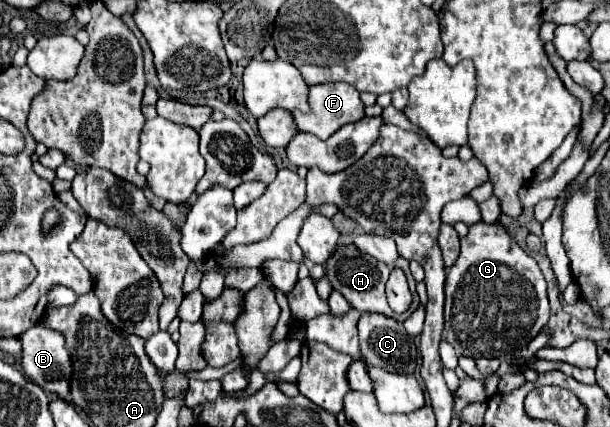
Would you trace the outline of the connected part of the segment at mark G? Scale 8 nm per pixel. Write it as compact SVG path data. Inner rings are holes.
M483 221L469 225L469 233L461 237L461 253L449 269L445 281L445 339L459 355L473 359L495 357L503 361L503 357L509 357L517 349L529 345L529 341L549 321L549 301L545 289L547 283L537 261L523 251L501 225L489 225Z

